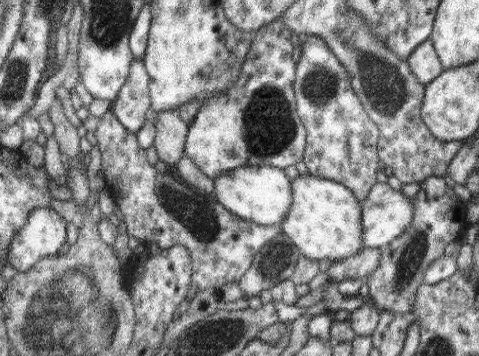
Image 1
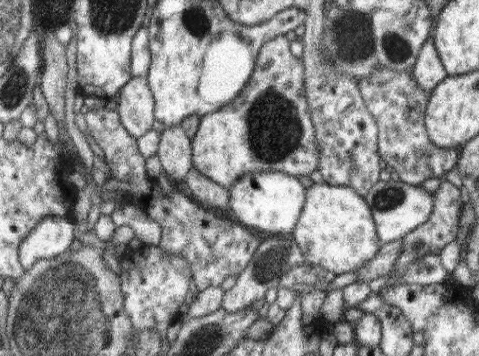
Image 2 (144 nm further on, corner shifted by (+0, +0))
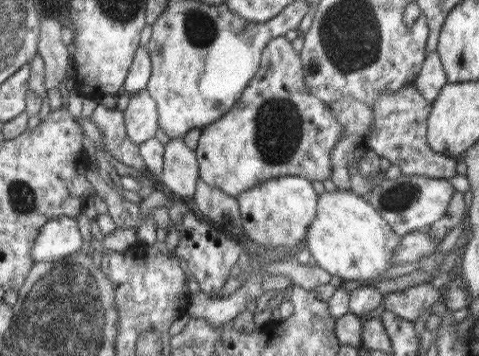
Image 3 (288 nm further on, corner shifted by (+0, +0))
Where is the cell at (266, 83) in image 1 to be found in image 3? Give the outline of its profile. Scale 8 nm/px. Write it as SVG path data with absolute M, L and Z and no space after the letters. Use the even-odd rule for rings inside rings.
M283 36L273 38L261 56L261 66L249 86L243 90L237 104L223 114L213 124L201 128L199 144L195 146L197 162L199 162L199 178L205 180L211 186L217 186L217 190L223 190L229 196L237 196L243 190L249 190L251 186L265 182L269 178L281 178L281 176L299 176L307 178L309 182L317 180L329 180L331 178L331 150L335 144L343 138L343 128L335 118L331 118L331 112L327 110L327 104L319 98L315 98L307 86L305 86L305 66L301 60L301 54L297 54L289 40Z

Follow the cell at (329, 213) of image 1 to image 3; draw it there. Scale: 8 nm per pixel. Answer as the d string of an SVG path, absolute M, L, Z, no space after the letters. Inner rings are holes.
M335 190L319 194L315 220L307 226L303 246L329 276L339 276L345 282L367 282L393 266L391 256L399 246L399 240L401 236L391 230L387 220L363 196L357 196L351 190Z

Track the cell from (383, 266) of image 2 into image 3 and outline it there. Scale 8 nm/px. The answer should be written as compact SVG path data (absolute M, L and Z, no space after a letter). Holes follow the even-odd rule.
M423 230L419 232L409 232L405 236L401 236L399 246L395 248L393 256L391 256L391 264L399 266L399 264L415 264L417 260L421 260L423 256L433 254L433 250L439 246L439 240L435 238L427 238L427 234Z

